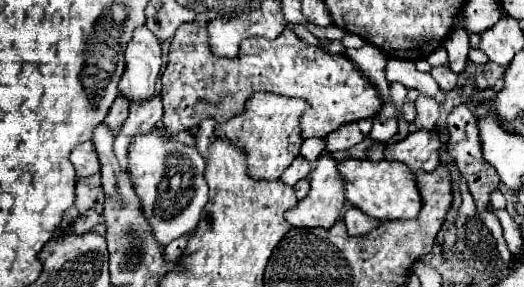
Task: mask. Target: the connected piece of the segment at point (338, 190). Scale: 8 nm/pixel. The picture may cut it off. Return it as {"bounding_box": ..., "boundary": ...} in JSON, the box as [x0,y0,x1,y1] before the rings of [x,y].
{"bounding_box":[285,157,345,229],"boundary":[[[319,157],[315,163],[315,169],[311,171],[311,189],[307,193],[307,197],[303,201],[299,201],[293,209],[289,209],[285,213],[285,219],[291,227],[323,227],[323,229],[331,229],[343,209],[345,203],[345,195],[343,195],[343,179],[339,177],[337,171],[337,163],[331,157]]]}

